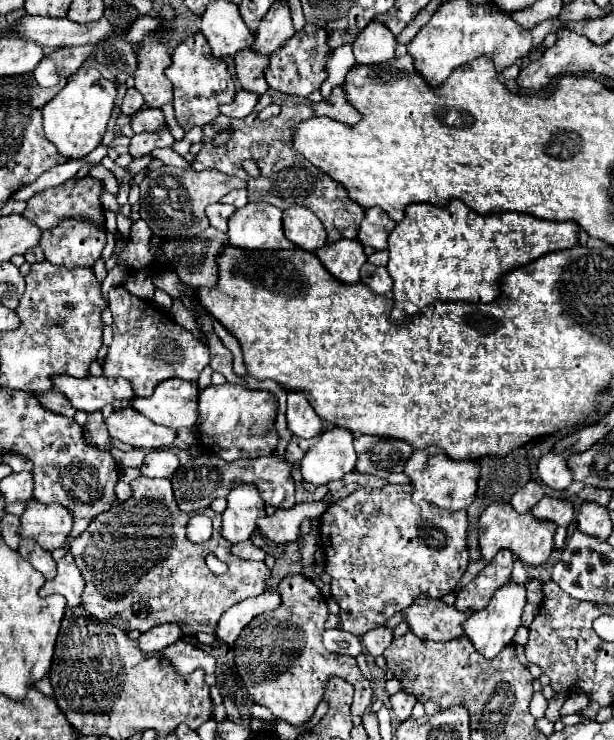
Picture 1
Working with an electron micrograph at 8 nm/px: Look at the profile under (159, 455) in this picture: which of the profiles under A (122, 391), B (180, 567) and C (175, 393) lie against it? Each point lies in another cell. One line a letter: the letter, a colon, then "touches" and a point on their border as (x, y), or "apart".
A: apart
B: touches (155, 477)
C: apart

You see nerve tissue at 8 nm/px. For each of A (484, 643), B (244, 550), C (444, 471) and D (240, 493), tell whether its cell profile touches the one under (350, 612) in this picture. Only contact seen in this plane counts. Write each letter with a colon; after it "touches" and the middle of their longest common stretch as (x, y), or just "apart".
A: apart
B: apart
C: touches (431, 502)
D: apart

